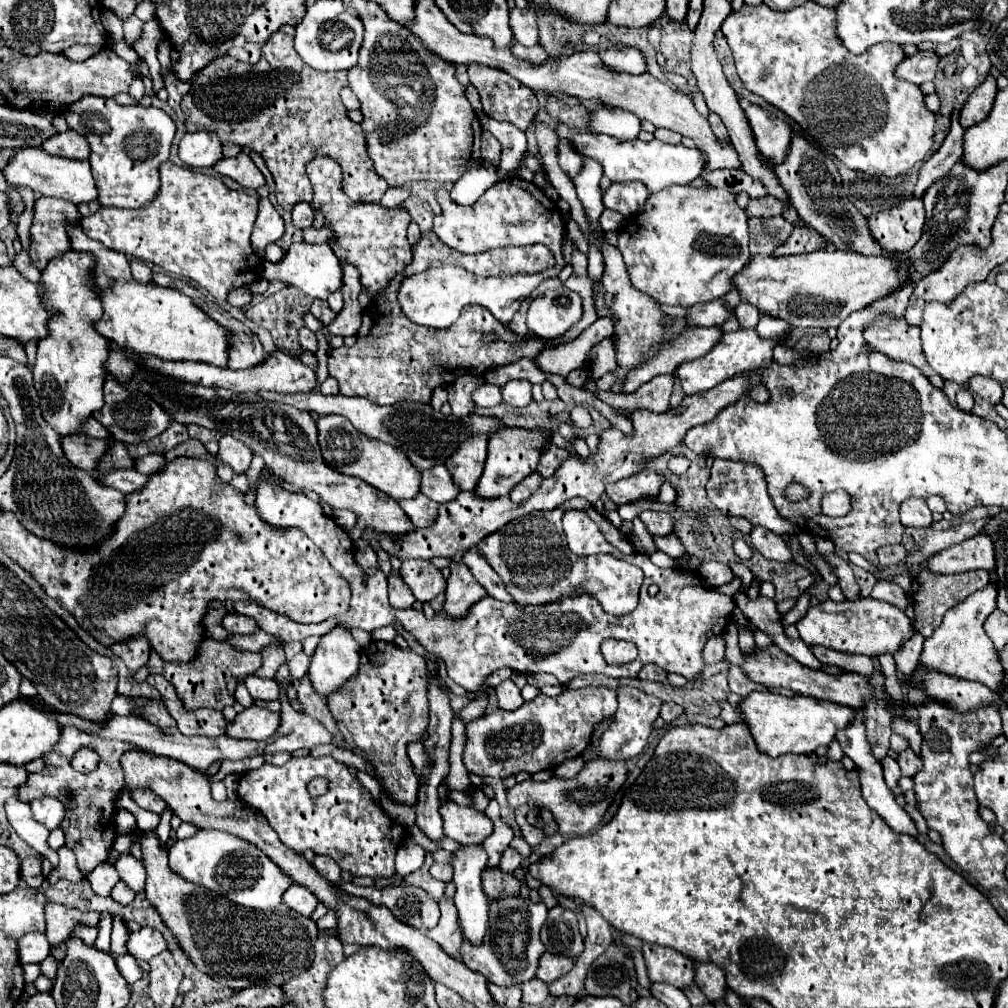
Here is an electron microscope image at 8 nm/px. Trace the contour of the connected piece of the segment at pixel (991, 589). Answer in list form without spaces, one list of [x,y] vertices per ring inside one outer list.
[[[989,582],[983,590],[973,592],[965,598],[965,602],[959,602],[957,606],[949,608],[945,612],[945,618],[941,626],[933,632],[931,638],[925,640],[923,654],[921,654],[921,666],[931,670],[941,670],[949,676],[959,676],[965,680],[979,680],[985,686],[989,686],[995,692],[1005,692],[1005,672],[997,660],[995,646],[991,638],[983,630],[983,622],[987,616],[997,608],[997,584]]]

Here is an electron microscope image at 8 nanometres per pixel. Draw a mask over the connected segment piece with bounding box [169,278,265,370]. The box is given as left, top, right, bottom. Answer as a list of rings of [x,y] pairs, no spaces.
[[[173,280],[169,284],[169,288],[179,290],[185,296],[191,296],[193,304],[199,306],[203,312],[207,312],[219,326],[223,326],[229,334],[229,368],[231,370],[245,370],[251,366],[257,366],[263,362],[265,354],[261,348],[259,338],[239,320],[235,320],[229,312],[225,312],[223,308],[219,308],[215,302],[211,302],[201,290],[193,288],[191,284],[183,282],[183,280]]]

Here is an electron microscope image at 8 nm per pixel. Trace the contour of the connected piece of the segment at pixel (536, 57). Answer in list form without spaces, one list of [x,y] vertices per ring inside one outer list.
[[[537,42],[535,46],[531,46],[531,48],[525,48],[525,46],[517,46],[517,44],[513,44],[511,50],[513,50],[513,54],[517,54],[517,58],[529,58],[531,62],[543,62],[545,58],[549,58],[547,50],[545,50],[539,42]]]

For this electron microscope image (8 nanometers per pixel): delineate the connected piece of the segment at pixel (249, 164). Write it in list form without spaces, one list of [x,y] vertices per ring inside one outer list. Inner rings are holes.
[[[239,154],[235,158],[223,158],[213,166],[213,170],[221,176],[233,178],[243,188],[259,188],[265,184],[263,174],[247,154]]]

